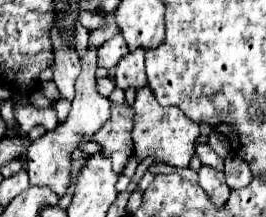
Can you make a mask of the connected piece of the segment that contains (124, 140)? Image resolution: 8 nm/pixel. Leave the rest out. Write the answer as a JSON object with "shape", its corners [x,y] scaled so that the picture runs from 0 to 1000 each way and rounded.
{"shape":[[[417,479],[417,544],[342,627],[342,654],[380,664],[380,700],[417,728],[425,793],[462,802],[485,719],[500,710],[500,590],[508,507],[485,479]]]}

